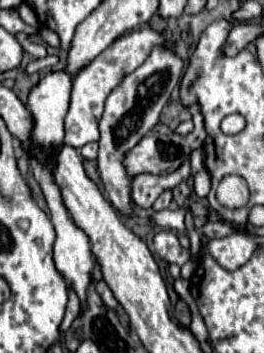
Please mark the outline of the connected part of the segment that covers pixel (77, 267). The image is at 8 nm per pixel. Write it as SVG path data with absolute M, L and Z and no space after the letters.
M31 159L31 169L33 169L35 179L39 181L39 185L41 185L41 189L43 189L45 199L47 199L51 223L53 223L55 235L57 235L57 237L55 237L55 245L53 245L53 251L55 251L55 265L57 265L57 269L61 271L61 275L73 283L73 289L77 291L77 295L79 295L79 299L81 299L81 305L85 305L87 285L89 285L89 281L91 281L91 269L93 269L93 265L95 265L95 259L93 259L91 247L89 247L89 237L87 237L79 227L75 227L75 223L69 219L69 213L65 211L65 205L63 205L59 187L55 185L55 179L53 179L53 175L51 175L51 167L53 167L53 163L41 163L41 161L37 161L37 159Z

